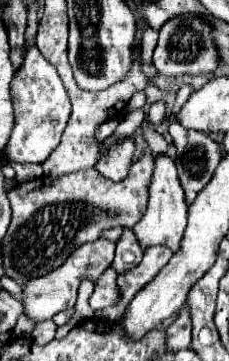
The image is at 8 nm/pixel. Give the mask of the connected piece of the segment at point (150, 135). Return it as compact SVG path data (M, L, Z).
M152 127L144 129L144 137L146 137L146 143L148 143L148 147L152 149L154 155L164 155L164 153L168 151L168 143L166 143L166 139L164 139L162 135L158 135Z

